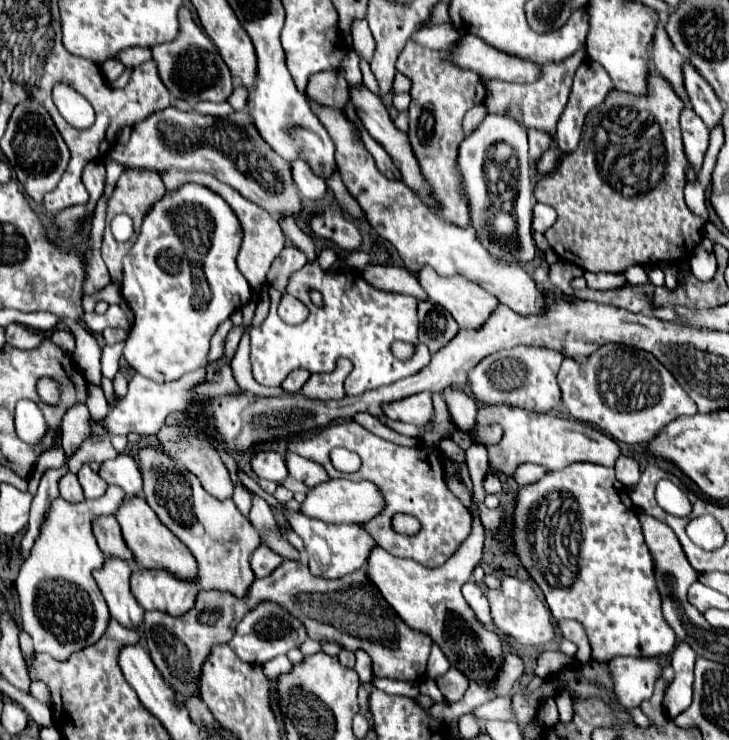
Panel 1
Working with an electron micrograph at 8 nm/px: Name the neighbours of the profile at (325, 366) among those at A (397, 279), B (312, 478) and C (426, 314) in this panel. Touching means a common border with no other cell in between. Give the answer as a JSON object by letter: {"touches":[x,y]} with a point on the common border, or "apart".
{"A":{"touches":[384,290]},"B":"apart","C":{"touches":[418,323]}}

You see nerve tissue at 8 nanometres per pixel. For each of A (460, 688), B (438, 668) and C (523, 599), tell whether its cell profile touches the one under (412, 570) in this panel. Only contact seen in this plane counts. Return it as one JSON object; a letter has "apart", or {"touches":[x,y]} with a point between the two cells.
{"A":{"touches":[461,672]},"B":{"touches":[443,653]},"C":{"touches":[498,632]}}

